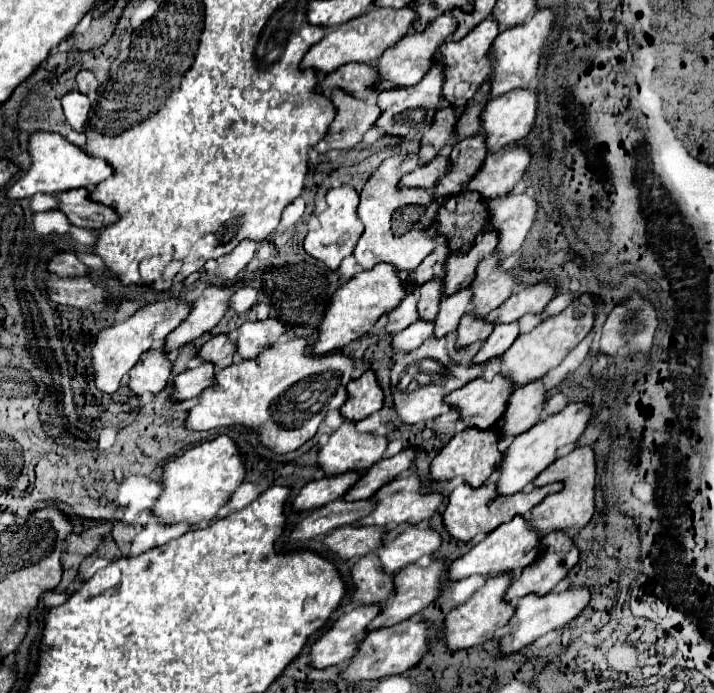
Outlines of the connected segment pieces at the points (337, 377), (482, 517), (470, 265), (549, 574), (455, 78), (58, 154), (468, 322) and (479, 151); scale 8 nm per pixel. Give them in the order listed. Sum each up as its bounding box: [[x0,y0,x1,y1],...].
[[185,338,353,454],[443,482,563,542],[443,232,497,296],[505,532,579,600],[433,18,499,108],[5,130,113,200],[455,312,493,348],[433,136,487,200]]

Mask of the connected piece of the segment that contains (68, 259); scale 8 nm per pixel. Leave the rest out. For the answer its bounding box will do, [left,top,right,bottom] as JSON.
[47,252,87,278]

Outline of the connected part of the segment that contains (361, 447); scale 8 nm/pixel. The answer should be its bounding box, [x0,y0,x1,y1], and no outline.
[317,420,385,476]

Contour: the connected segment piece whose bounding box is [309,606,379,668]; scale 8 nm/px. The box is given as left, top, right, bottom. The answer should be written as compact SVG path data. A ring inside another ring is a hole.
M357 606L347 614L341 614L325 632L321 632L311 644L313 668L327 668L343 664L353 658L359 642L365 638L365 626L379 614L377 606Z

